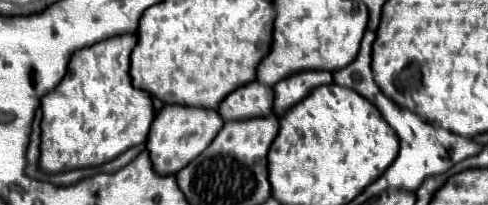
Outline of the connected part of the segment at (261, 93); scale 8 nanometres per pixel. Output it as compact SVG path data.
M248 82L234 92L230 92L218 106L218 114L224 122L244 120L256 116L272 114L272 88L254 82Z

